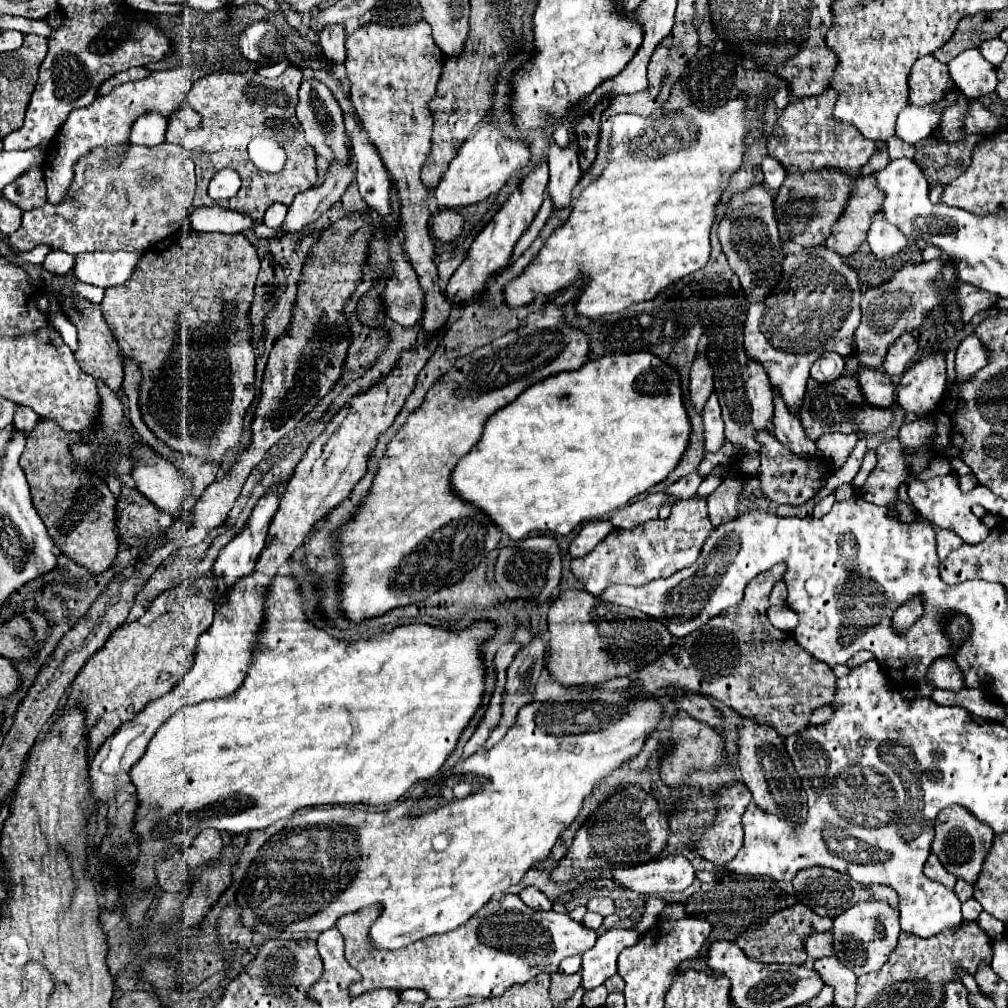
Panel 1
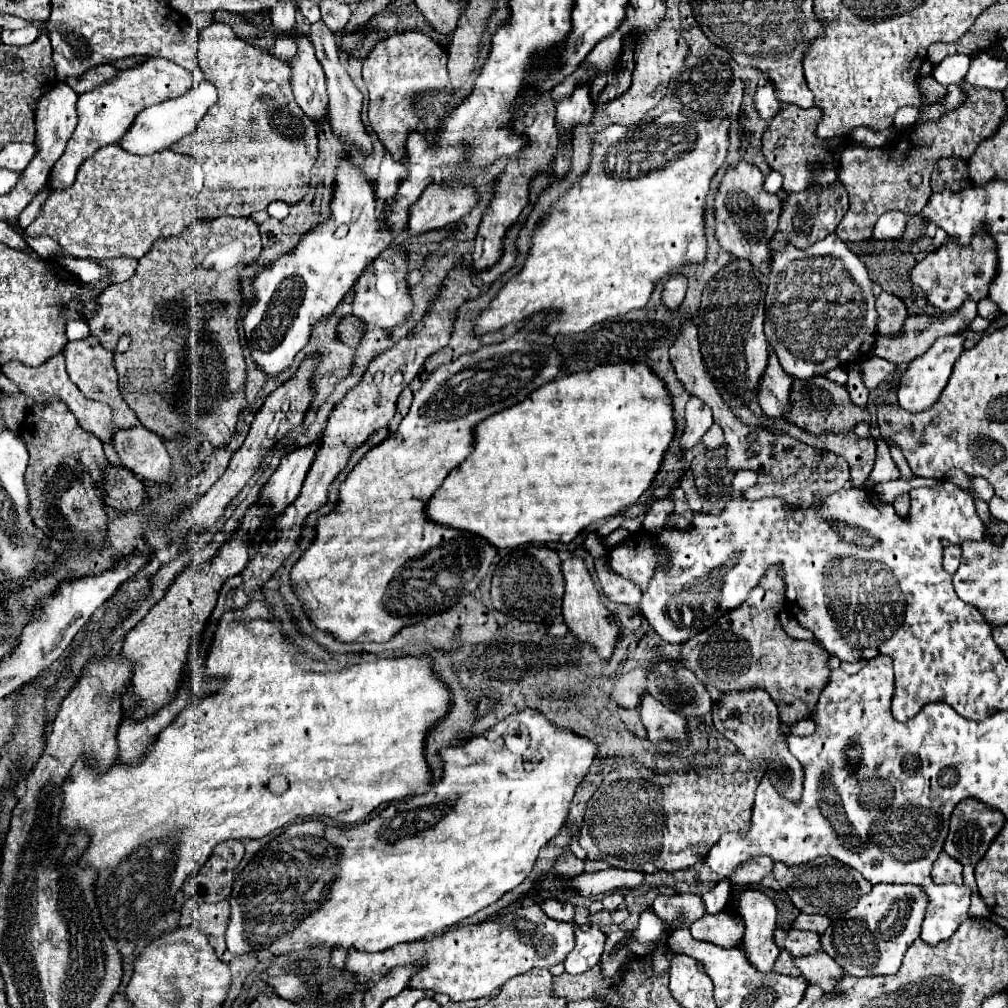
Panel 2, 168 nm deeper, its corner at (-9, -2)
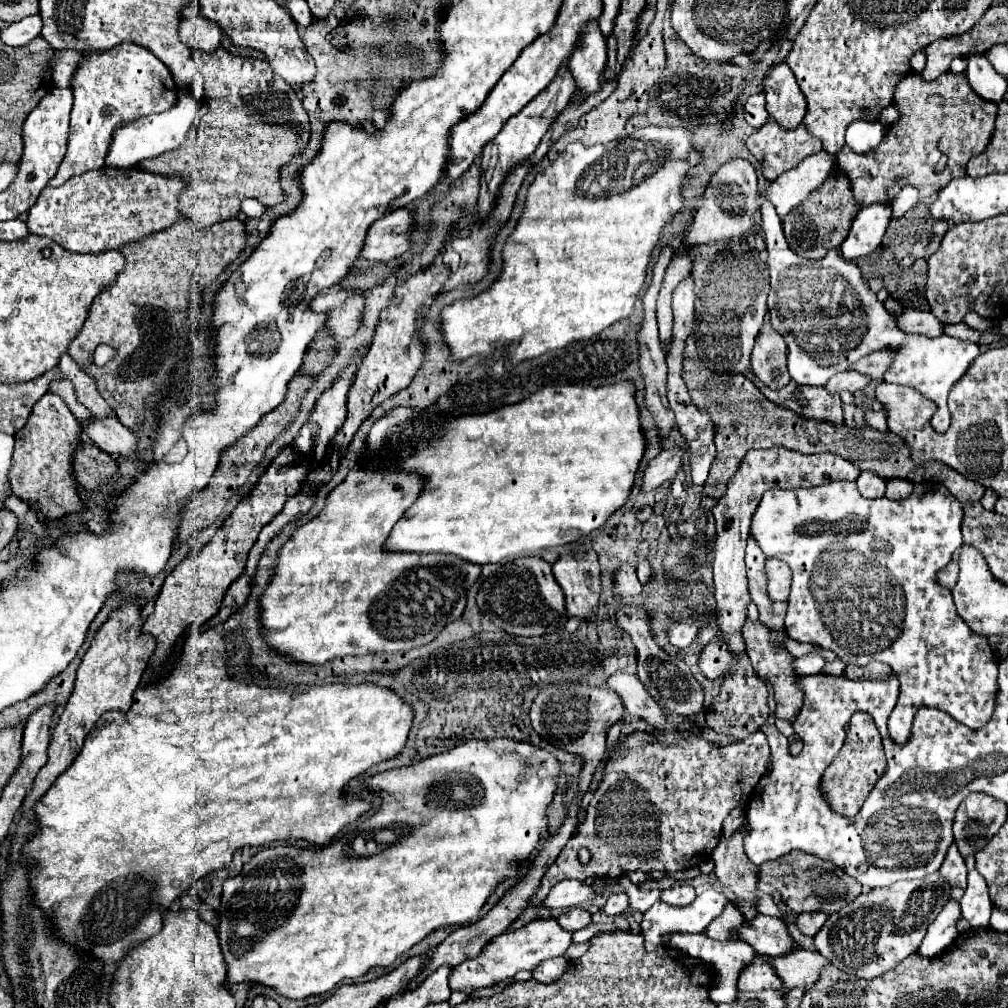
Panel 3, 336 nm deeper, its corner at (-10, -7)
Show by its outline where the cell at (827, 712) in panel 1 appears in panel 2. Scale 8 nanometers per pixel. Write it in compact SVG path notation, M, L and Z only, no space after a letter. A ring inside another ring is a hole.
M801 719L801 723L795 723L793 727L789 727L789 731L793 733L793 735L799 735L799 737L805 737L805 735L811 735L815 729L813 729L815 725L813 725L813 721L809 721L809 719Z

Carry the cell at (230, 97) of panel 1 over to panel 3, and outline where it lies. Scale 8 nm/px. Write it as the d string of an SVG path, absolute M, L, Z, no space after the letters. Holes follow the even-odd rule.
M216 48L216 52L192 50L192 54L206 88L200 106L200 120L178 150L144 160L138 168L166 176L186 176L190 180L190 188L184 190L180 208L198 228L210 228L216 222L238 216L244 198L256 198L264 206L276 206L286 200L280 184L280 168L306 150L310 140L310 122L300 96L282 78L272 74L266 58L234 56L226 48Z

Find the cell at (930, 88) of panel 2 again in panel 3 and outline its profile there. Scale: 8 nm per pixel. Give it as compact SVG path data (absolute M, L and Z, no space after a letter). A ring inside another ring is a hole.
M910 74L896 86L894 106L902 118L888 128L882 144L866 154L854 154L844 146L836 158L840 170L848 176L852 194L860 206L890 204L906 184L918 184L920 196L934 196L948 182L944 172L936 172L940 156L950 156L946 168L960 168L960 176L966 172L970 152L980 154L990 142L996 120L996 102L980 98L968 84L964 74L942 74L928 82L918 74ZM958 152L958 154L950 154ZM962 152L962 154L960 154ZM958 156L958 160L952 160ZM962 156L962 158L960 158Z

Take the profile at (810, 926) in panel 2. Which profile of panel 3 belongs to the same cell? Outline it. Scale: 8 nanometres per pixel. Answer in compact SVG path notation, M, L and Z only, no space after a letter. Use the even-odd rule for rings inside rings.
M804 912L798 916L798 928L806 936L816 936L816 932L824 926L828 916L824 912Z

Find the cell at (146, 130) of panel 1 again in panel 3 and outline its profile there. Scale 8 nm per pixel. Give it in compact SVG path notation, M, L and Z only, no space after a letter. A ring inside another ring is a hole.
M178 94L178 102L170 110L160 112L160 114L150 114L150 116L124 124L122 128L114 132L114 138L106 156L106 164L114 168L132 168L132 166L138 166L146 158L154 158L164 152L180 148L184 140L188 138L190 128L198 120L198 112L200 112L198 108L200 108L198 100L194 100L190 94Z

